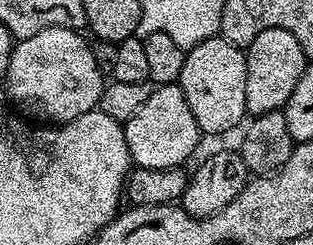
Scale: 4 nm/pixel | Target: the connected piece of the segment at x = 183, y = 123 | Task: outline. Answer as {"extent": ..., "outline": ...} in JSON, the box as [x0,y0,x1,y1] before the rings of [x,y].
{"extent":[123,83,201,170],"outline":[[[178,83],[152,87],[149,98],[145,98],[133,118],[123,124],[123,133],[132,165],[149,170],[183,168],[201,139],[197,118],[193,118],[193,110],[189,110],[189,102],[185,102],[185,94]]]}

